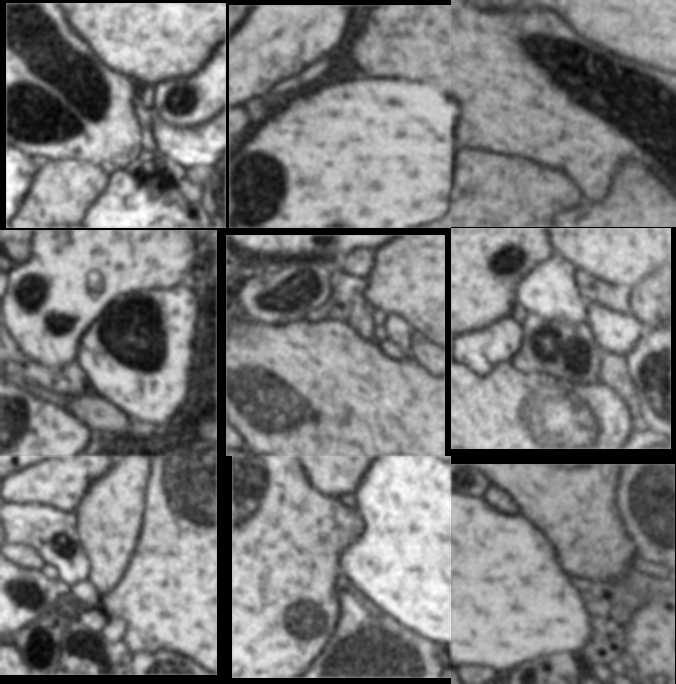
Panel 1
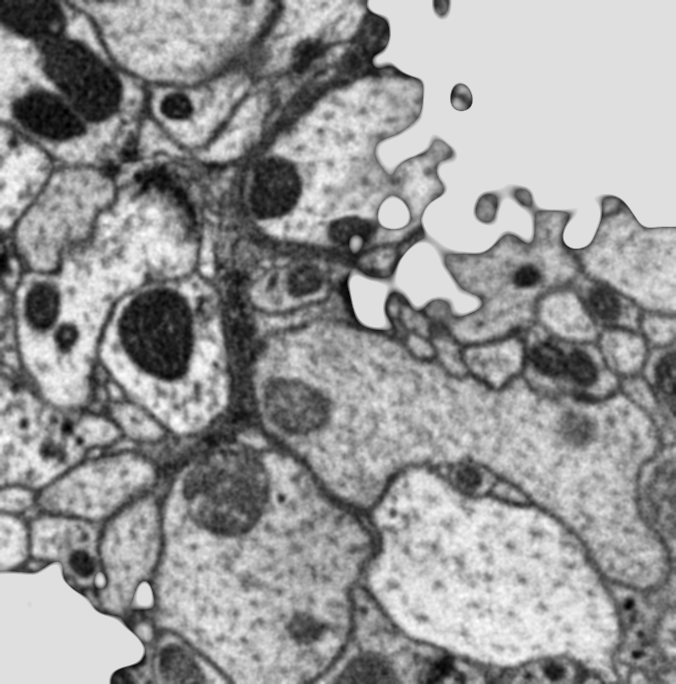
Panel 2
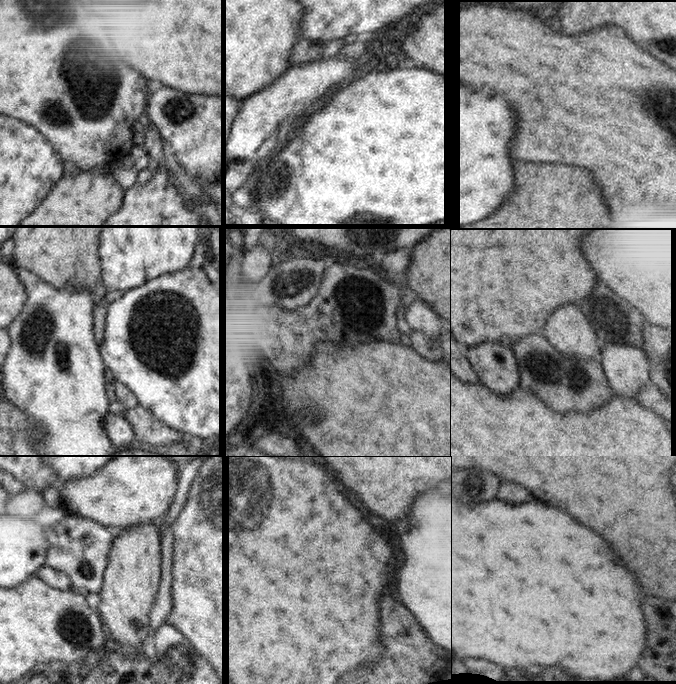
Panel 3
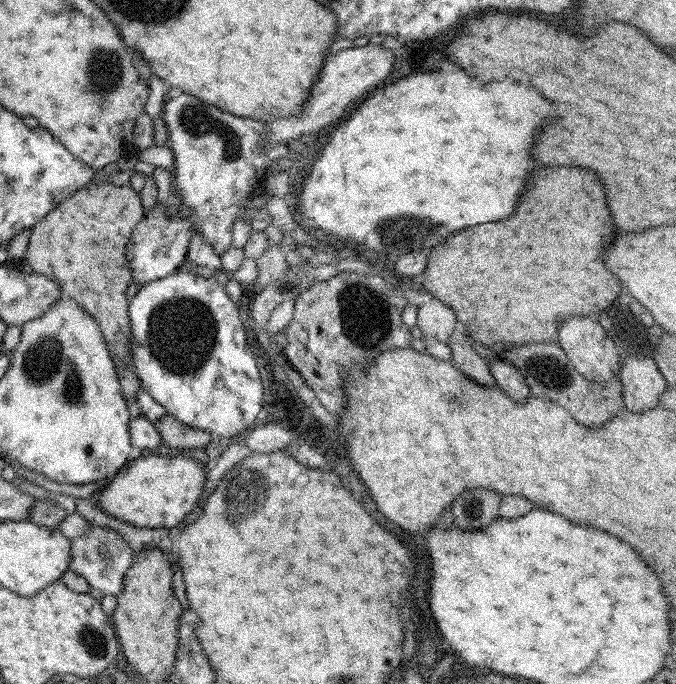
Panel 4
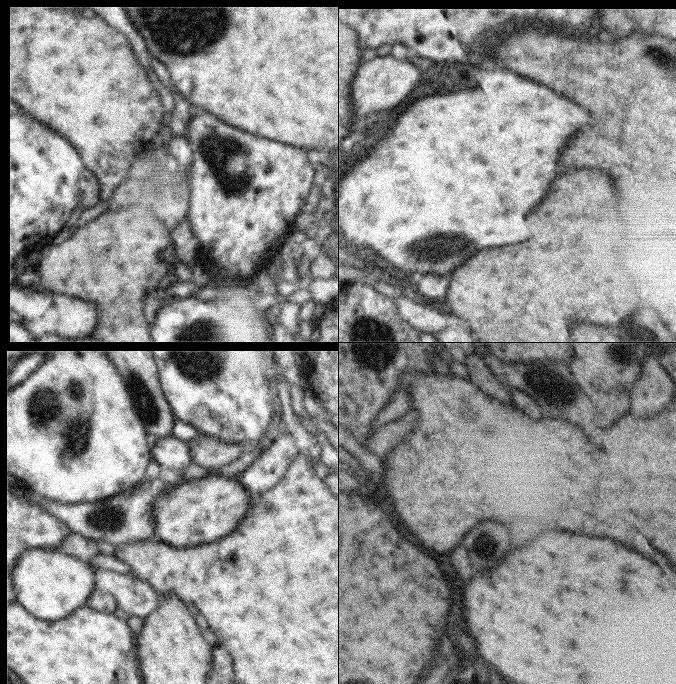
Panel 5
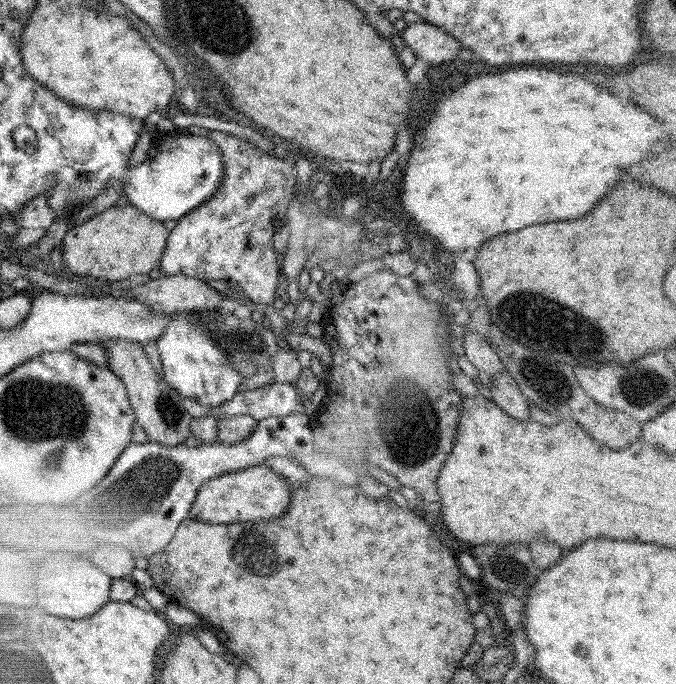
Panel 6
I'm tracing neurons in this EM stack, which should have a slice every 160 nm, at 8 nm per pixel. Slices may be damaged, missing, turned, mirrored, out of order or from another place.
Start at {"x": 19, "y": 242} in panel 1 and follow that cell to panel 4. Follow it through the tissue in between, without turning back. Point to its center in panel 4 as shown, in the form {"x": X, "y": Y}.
{"x": 82, "y": 243}

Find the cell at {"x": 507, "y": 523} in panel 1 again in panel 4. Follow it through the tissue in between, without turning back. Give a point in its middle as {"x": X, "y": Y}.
{"x": 554, "y": 602}

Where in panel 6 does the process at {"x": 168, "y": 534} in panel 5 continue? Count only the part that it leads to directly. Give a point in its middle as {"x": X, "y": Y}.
{"x": 259, "y": 494}

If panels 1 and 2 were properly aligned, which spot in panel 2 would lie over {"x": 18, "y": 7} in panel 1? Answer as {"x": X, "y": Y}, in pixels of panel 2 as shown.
{"x": 12, "y": 4}

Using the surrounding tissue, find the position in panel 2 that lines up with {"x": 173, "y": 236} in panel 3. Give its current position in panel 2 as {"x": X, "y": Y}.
{"x": 180, "y": 237}

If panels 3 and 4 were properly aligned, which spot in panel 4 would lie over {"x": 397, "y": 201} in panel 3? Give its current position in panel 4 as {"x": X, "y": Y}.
{"x": 404, "y": 206}

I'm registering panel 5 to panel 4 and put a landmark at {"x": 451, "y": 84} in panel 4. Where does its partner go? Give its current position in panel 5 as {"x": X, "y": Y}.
{"x": 456, "y": 102}

